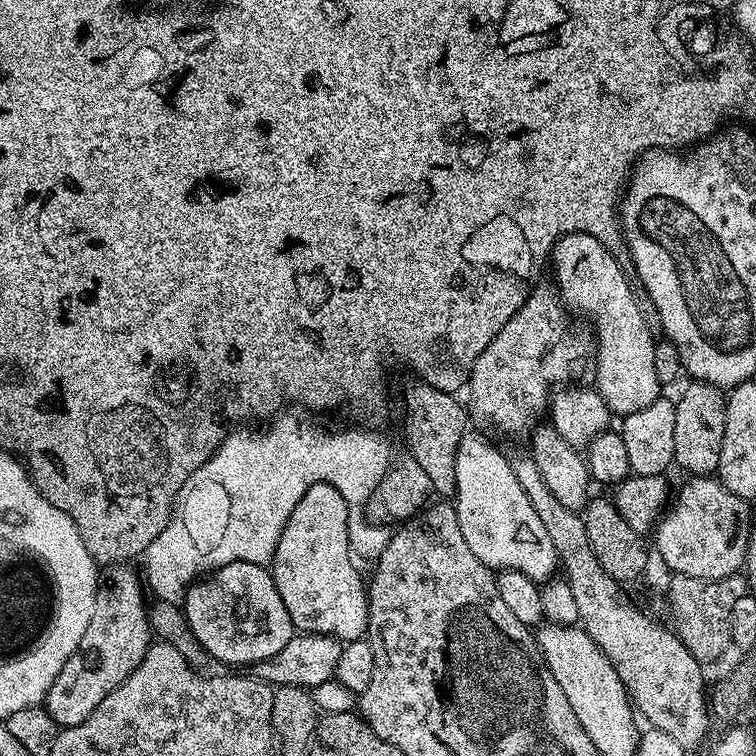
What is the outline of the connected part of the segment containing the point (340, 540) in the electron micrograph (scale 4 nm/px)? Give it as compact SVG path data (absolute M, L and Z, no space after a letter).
M310 486L290 514L289 522L278 538L270 571L278 594L292 619L293 629L304 634L335 636L341 642L359 640L368 630L368 594L366 580L352 565L354 553L348 545L347 504L334 486Z

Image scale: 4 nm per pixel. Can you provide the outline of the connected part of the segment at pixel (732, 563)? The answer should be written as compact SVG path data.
M692 476L680 488L680 493L675 493L674 499L667 505L663 516L656 522L654 537L656 536L656 552L660 555L661 565L679 568L689 572L690 578L709 582L735 576L743 569L746 558L746 546L750 538L751 522L754 513L747 499L738 494L730 494L726 486L719 479L707 476Z

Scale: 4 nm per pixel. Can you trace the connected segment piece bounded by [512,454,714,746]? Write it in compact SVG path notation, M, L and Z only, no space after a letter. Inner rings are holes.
M531 455L514 458L512 468L554 542L563 579L574 590L574 602L578 602L579 627L612 659L635 711L641 717L644 715L651 727L670 734L674 742L685 746L698 743L714 723L706 688L704 692L706 676L699 661L663 623L657 624L652 616L641 619L636 615L637 605L620 596L621 585L603 569L591 549L583 515L567 509L554 498Z

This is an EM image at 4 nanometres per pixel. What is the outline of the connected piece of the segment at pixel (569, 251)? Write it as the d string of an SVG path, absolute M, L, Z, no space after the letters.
M569 232L567 236L562 236L556 241L550 253L550 259L556 263L554 284L563 303L573 313L589 312L592 315L591 323L596 327L594 388L605 400L610 412L623 418L638 410L648 410L653 407L662 396L660 376L656 373L656 344L652 341L655 340L654 333L648 329L642 310L638 310L638 302L628 285L629 277L625 276L616 259L610 254L607 243L603 239L594 238L590 232Z

